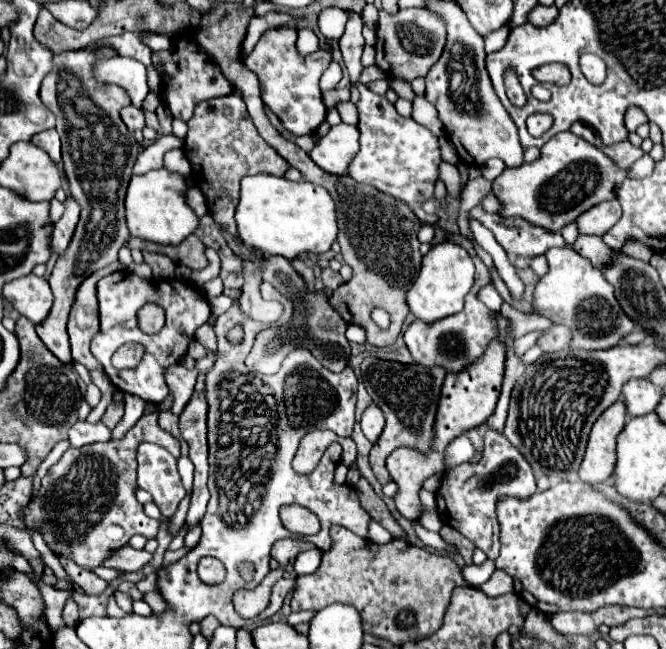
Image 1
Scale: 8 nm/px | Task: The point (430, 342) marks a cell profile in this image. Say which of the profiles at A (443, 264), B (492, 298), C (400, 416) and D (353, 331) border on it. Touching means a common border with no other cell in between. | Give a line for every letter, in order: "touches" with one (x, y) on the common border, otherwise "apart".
A: touches (446, 316)
B: touches (483, 303)
C: touches (432, 366)
D: apart

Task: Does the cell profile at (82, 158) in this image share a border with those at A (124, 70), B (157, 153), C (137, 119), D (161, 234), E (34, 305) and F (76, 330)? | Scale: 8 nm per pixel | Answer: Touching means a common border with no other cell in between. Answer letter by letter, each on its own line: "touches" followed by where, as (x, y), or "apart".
A: touches (108, 84)
B: touches (135, 160)
C: touches (122, 119)
D: touches (124, 206)
E: touches (52, 302)
F: touches (72, 304)

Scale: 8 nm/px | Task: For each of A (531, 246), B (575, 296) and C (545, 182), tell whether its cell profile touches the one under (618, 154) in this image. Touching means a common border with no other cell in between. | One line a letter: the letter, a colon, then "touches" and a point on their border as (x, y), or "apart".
A: apart
B: apart
C: touches (613, 160)

